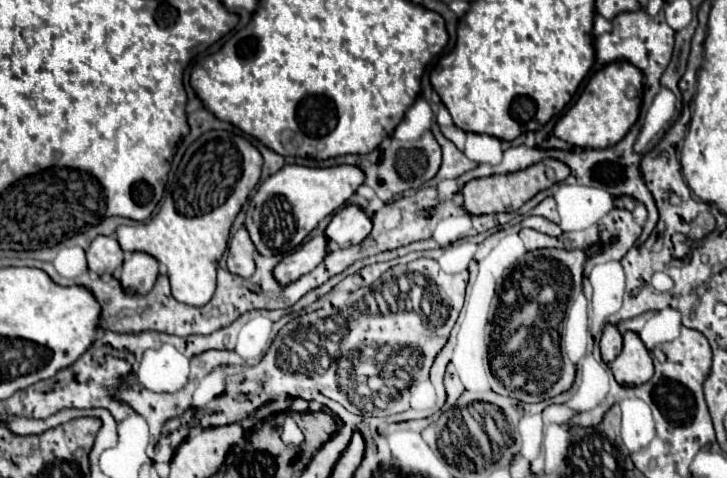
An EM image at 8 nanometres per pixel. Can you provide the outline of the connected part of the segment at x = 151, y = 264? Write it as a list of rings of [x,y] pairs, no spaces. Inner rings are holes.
[[[133,252],[125,256],[121,266],[121,286],[129,294],[145,296],[151,292],[159,276],[159,262],[143,252]]]

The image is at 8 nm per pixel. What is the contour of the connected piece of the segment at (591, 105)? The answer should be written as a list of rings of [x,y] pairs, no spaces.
[[[615,60],[603,66],[599,72],[595,72],[595,76],[589,78],[577,102],[559,118],[553,130],[555,136],[581,148],[607,148],[609,144],[617,144],[617,140],[621,140],[637,122],[641,110],[641,98],[629,100],[625,96],[627,86],[635,86],[637,90],[643,88],[643,72],[639,68],[627,60]]]

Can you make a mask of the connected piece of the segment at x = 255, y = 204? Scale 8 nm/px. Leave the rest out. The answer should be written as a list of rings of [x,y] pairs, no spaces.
[[[283,166],[269,176],[249,202],[245,228],[263,256],[289,254],[301,246],[303,238],[329,214],[337,212],[363,184],[365,174],[357,166],[333,166],[333,168],[307,168],[307,166]]]

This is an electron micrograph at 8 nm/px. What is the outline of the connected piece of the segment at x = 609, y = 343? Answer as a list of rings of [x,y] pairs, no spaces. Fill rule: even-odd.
[[[611,324],[605,326],[599,346],[601,346],[601,356],[603,356],[603,360],[605,360],[607,364],[613,362],[613,360],[619,356],[621,348],[623,348],[623,336],[621,336],[621,332],[617,330],[617,326],[611,326]]]

